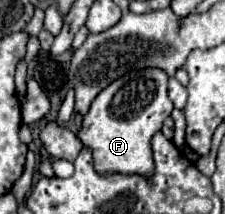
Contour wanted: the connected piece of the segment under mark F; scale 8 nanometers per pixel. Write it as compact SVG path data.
M162 69L128 71L96 95L84 115L78 137L84 147L92 149L98 173L150 175L154 169L150 139L162 129L166 113L170 115L172 109L174 105L168 99L168 75Z

